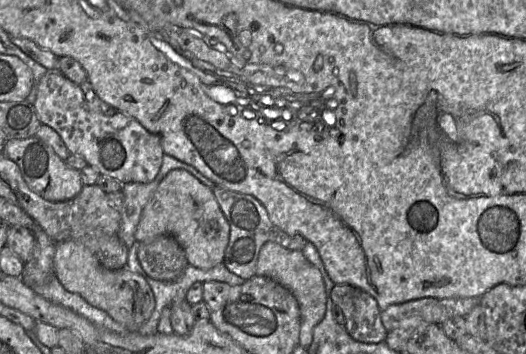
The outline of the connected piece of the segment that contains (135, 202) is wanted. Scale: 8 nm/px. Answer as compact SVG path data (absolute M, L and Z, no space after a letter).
M163 157L162 164L163 163L164 165L153 181L149 183L129 182L122 184L121 190L124 195L124 201L119 209L121 221L118 235L128 248L130 248L135 241L135 231L144 207L149 202L159 183L169 171L173 169L183 169L191 173L210 189L217 185L193 166L179 161L176 158Z

